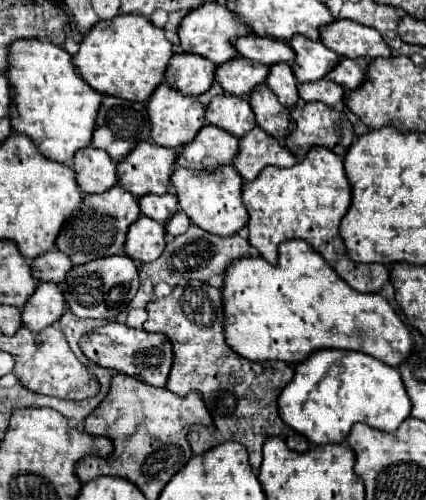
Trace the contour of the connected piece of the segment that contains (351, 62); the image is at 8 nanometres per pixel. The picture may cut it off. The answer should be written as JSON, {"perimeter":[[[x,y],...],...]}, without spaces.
{"perimeter":[[[342,58],[328,74],[326,78],[334,80],[336,84],[340,84],[346,90],[354,90],[360,86],[360,82],[366,76],[366,58]]]}

